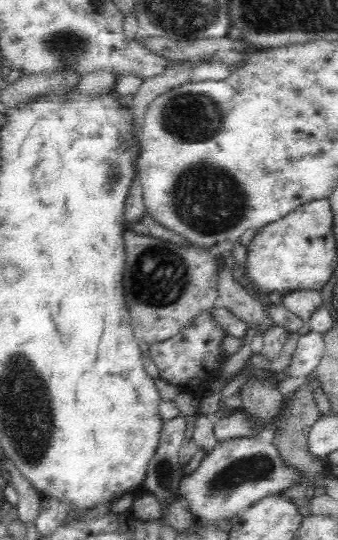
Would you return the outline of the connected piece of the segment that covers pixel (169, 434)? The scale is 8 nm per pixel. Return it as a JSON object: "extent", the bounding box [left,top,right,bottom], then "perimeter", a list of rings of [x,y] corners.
{"extent":[144,413,187,524],"perimeter":[[[179,413],[174,419],[164,421],[161,438],[155,454],[147,468],[144,485],[147,494],[150,494],[159,503],[160,524],[168,524],[165,510],[180,498],[180,480],[185,473],[179,463],[179,448],[185,440],[187,432],[187,418]]]}

